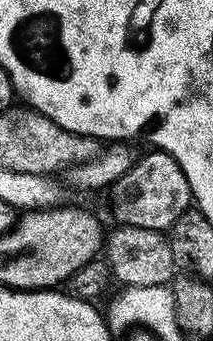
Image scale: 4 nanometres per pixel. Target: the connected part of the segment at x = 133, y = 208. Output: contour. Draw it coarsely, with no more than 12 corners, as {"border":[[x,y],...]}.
{"border":[[164,150],[139,154],[114,187],[114,221],[167,232],[192,209]]}

